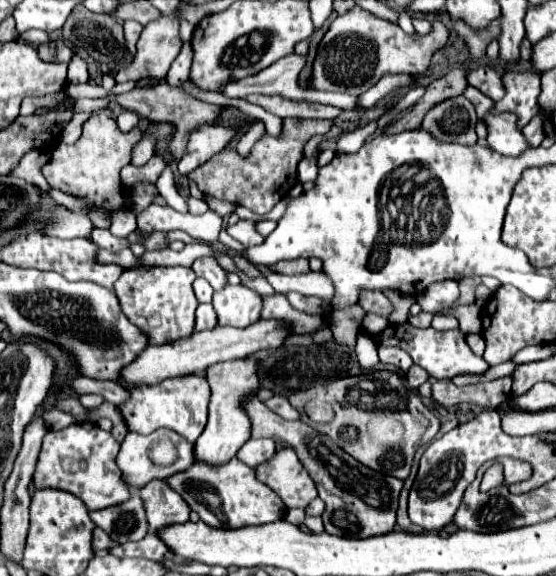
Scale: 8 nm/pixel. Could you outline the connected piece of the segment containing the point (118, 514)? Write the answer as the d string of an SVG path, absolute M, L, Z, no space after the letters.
M132 494L132 498L122 504L90 512L90 518L98 528L102 528L112 540L120 544L142 540L148 534L148 522L140 494Z

